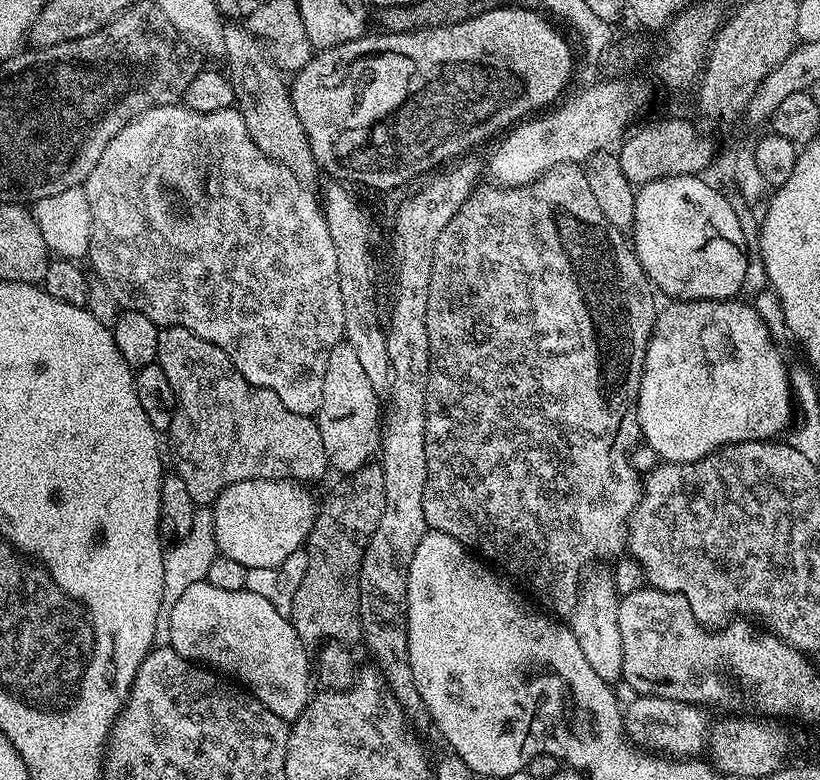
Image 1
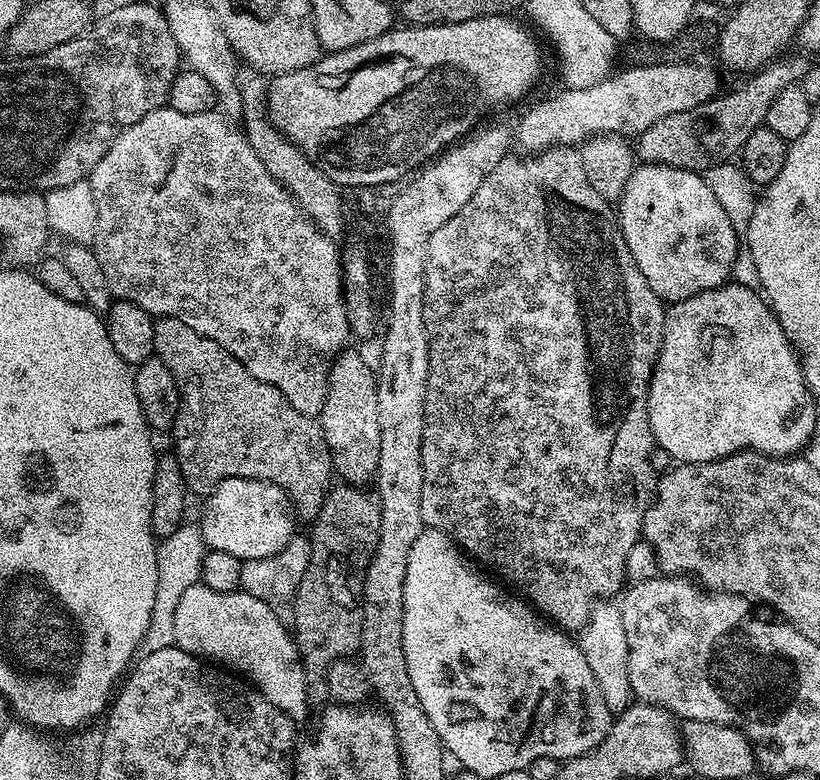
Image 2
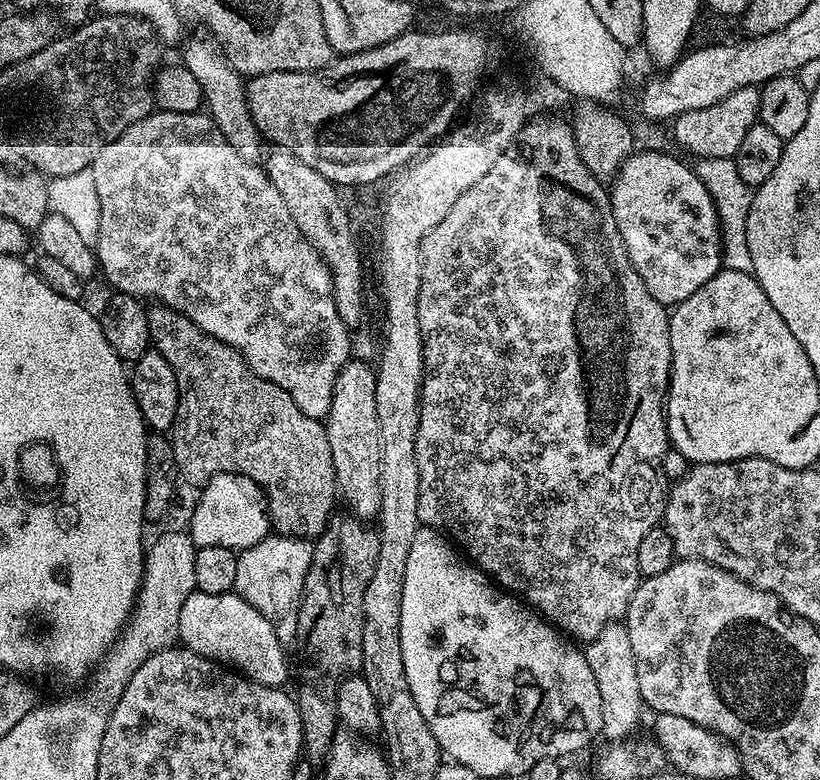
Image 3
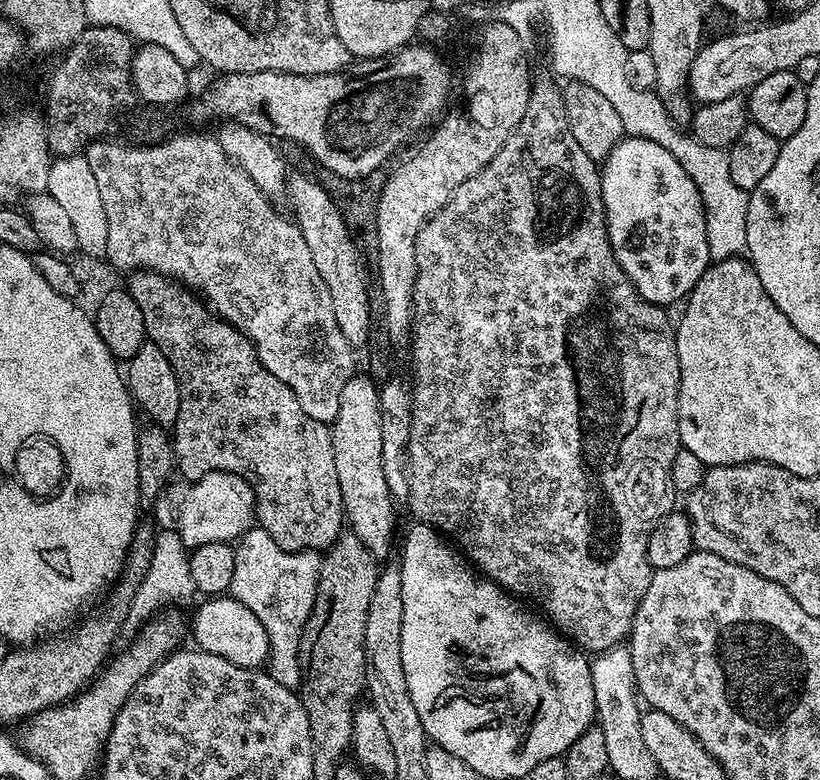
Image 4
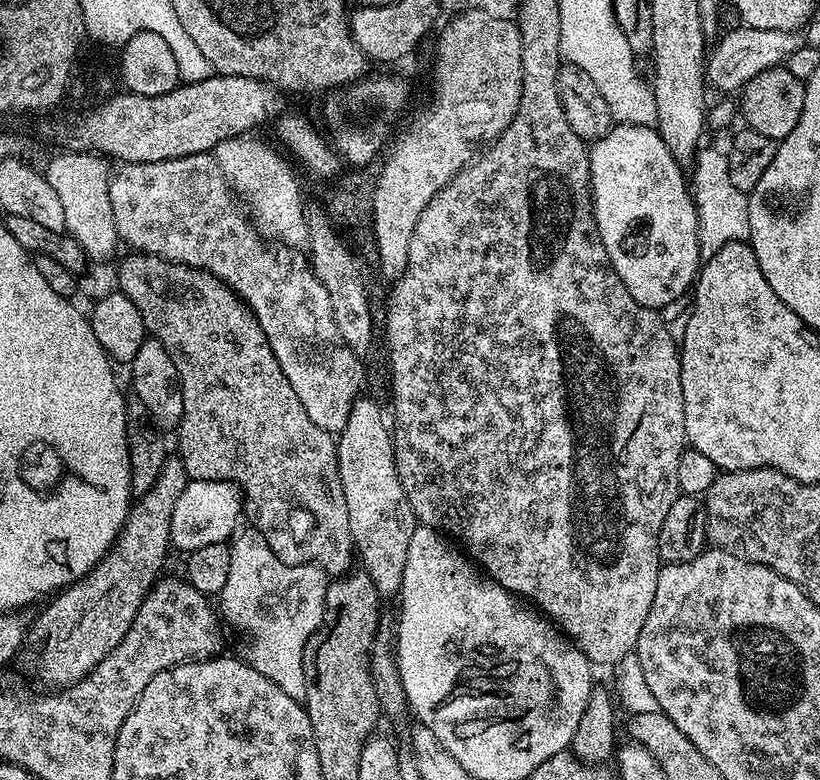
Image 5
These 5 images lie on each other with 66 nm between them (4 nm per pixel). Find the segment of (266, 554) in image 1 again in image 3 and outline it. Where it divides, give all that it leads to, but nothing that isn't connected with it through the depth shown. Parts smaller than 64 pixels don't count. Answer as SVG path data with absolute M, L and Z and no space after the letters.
M219 472L208 479L203 485L200 497L192 508L192 517L188 520L186 531L196 544L197 548L206 546L226 546L233 550L243 550L262 542L264 536L269 535L270 521L268 518L268 502L260 485L254 483L250 478L233 472Z

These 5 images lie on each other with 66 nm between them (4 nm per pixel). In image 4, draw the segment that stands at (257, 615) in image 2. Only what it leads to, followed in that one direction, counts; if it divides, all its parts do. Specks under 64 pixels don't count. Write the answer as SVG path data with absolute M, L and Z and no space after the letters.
M228 594L205 599L203 603L192 620L190 616L190 636L196 639L195 647L202 652L218 654L218 658L226 658L226 662L234 662L234 666L263 669L268 662L268 635L262 622Z

